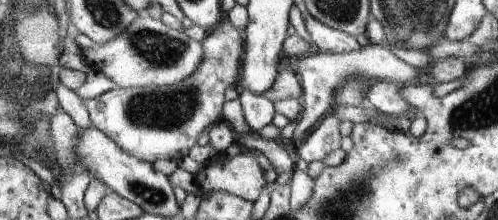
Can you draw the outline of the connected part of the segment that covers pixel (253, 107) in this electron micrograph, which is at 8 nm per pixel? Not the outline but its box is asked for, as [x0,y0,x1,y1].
[238,87,275,133]

